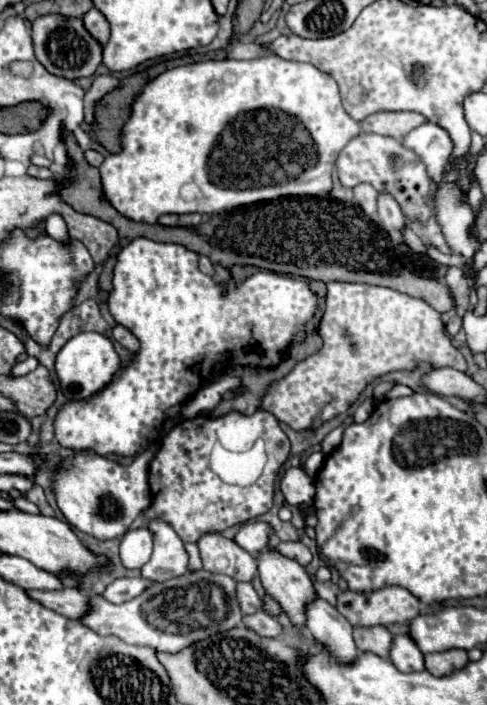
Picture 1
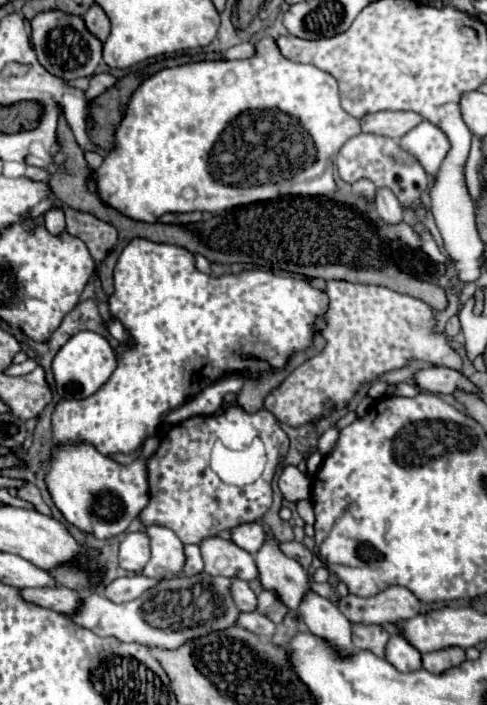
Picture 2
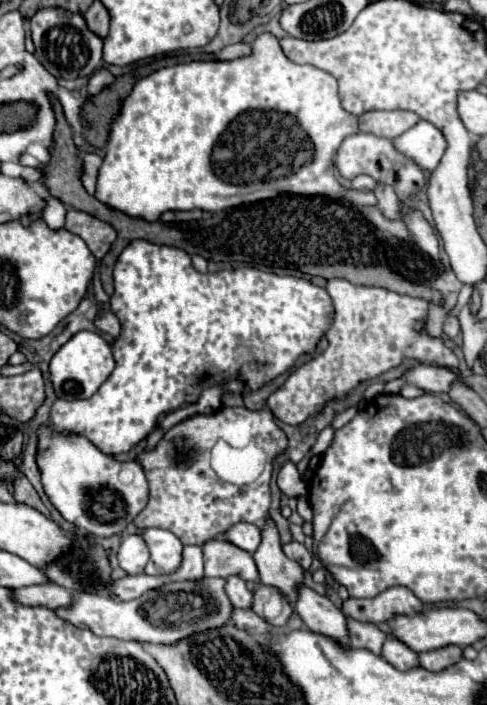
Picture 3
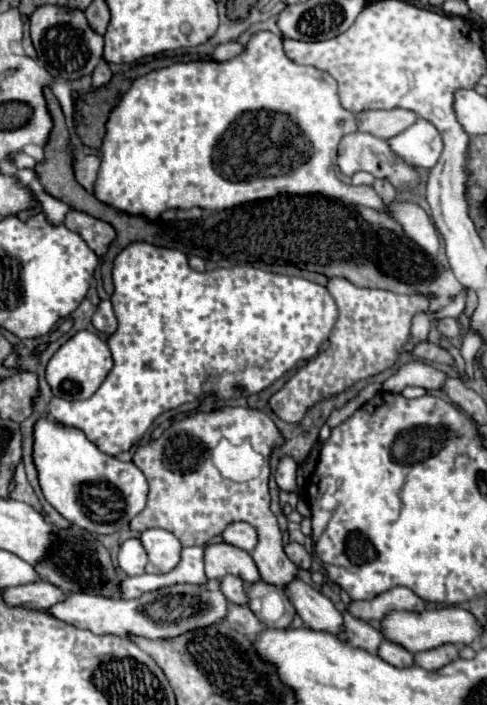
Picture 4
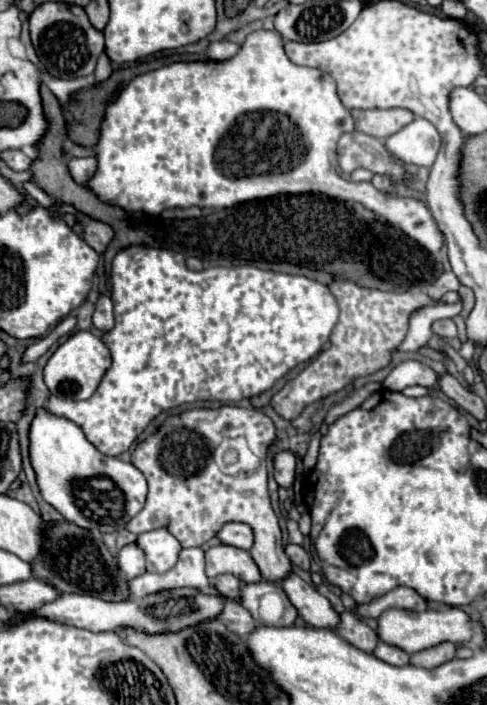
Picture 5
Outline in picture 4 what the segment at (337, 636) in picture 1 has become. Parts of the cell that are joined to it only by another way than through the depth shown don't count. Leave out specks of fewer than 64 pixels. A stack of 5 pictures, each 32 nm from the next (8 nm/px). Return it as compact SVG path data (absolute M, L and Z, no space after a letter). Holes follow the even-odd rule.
M294 580L288 590L298 616L308 628L320 628L320 632L332 632L334 636L340 636L340 624L344 624L344 616L324 594L316 592L302 580Z

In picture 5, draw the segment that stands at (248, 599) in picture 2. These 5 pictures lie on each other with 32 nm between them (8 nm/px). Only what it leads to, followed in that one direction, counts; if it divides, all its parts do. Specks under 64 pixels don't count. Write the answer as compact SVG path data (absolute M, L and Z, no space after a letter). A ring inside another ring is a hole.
M222 574L218 578L214 578L214 584L218 588L218 592L222 596L226 596L228 600L234 600L234 602L240 602L240 580L232 574Z

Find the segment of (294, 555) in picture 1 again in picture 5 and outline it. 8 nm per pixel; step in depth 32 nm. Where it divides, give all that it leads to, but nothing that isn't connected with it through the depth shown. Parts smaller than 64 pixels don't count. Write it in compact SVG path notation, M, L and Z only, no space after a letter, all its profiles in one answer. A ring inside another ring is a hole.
M288 544L286 546L286 554L288 554L288 558L292 560L294 566L298 566L302 570L310 570L310 556L308 556L308 552L302 546Z

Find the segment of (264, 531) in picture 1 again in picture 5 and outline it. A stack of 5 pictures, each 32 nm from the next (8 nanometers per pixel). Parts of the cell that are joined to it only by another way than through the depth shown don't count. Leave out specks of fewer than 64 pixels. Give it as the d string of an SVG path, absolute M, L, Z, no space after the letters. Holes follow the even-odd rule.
M230 522L218 532L218 538L220 538L222 544L236 546L236 548L242 548L242 550L250 550L252 540L254 540L254 532L252 532L252 528L248 528L248 524Z

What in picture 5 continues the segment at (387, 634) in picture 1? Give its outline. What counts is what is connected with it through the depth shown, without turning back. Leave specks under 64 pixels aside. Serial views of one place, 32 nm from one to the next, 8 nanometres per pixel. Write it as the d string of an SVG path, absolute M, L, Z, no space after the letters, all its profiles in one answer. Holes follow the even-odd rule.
M344 610L340 614L342 622L338 624L338 636L342 636L344 640L348 640L352 646L364 650L364 652L374 652L376 644L380 642L378 634L374 628L370 628L368 624L364 624L360 618L356 618L350 610Z

